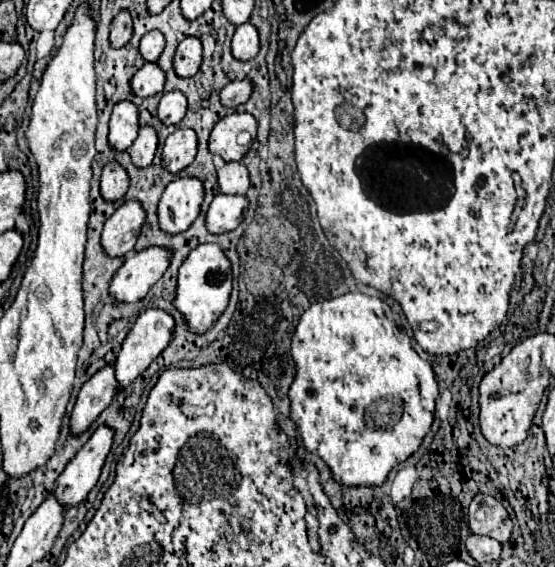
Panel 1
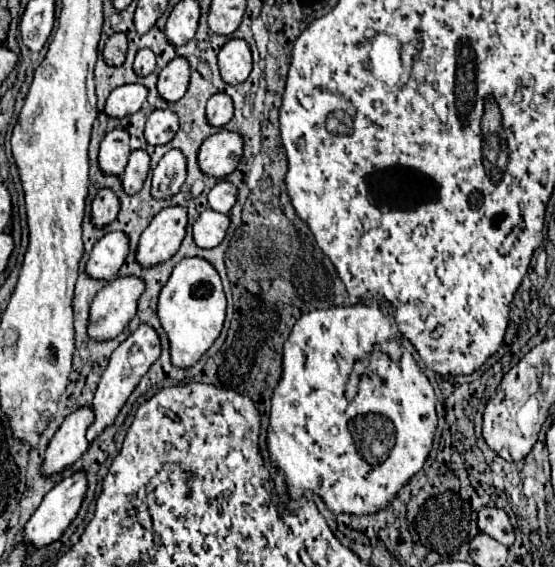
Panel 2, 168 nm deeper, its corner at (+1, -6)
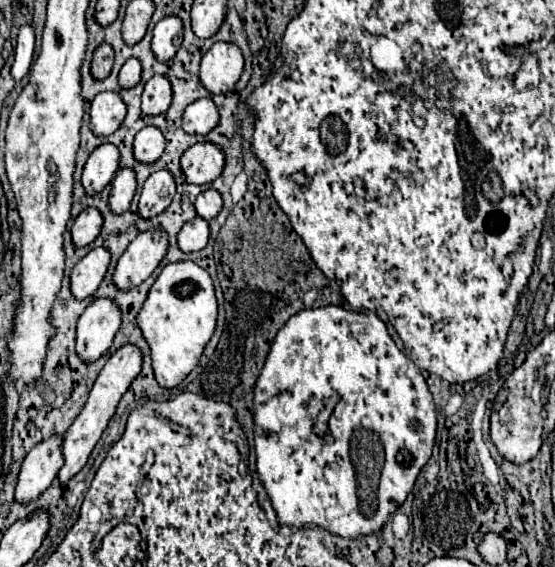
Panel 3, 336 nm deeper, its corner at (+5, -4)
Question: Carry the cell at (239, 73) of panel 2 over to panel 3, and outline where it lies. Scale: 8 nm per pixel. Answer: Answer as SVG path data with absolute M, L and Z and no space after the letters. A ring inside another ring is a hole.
M216 42L200 60L200 80L210 94L224 94L234 88L244 68L238 46Z

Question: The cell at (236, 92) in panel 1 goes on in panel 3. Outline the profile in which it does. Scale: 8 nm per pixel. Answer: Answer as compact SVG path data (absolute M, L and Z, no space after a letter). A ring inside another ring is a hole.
M210 98L196 100L194 104L188 104L182 114L182 128L188 134L208 134L216 124L220 116L216 110L216 104Z

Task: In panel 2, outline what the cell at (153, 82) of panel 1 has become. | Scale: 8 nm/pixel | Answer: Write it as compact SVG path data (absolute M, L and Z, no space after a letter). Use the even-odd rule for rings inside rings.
M126 84L126 86L118 86L116 90L110 92L108 102L106 102L106 114L108 116L128 116L134 114L142 108L142 104L148 98L148 90L142 84Z

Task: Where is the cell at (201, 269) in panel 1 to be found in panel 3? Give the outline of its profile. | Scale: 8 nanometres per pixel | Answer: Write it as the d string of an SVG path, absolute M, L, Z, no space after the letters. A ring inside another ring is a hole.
M174 262L164 266L136 318L142 336L150 344L154 376L162 388L178 386L198 366L202 350L214 334L216 314L214 286L204 268L196 262Z

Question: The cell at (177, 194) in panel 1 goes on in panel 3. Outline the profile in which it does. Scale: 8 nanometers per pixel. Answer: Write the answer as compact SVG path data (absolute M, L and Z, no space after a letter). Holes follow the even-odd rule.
M148 230L144 234L138 234L126 248L126 252L120 256L114 268L112 274L114 286L118 290L130 290L142 284L166 256L166 248L168 248L166 232Z

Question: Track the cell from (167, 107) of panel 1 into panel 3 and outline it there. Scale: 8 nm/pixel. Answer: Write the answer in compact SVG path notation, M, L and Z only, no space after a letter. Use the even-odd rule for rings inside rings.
M148 126L134 138L134 158L142 164L156 162L164 152L164 136L158 128Z

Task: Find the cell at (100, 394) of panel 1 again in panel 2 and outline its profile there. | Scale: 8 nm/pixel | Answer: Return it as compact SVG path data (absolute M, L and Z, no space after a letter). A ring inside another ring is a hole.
M82 406L74 410L58 428L54 438L48 444L46 458L42 464L44 474L56 474L62 472L66 466L74 464L90 446L86 440L86 430L90 428L90 422L94 422L94 410L92 406Z

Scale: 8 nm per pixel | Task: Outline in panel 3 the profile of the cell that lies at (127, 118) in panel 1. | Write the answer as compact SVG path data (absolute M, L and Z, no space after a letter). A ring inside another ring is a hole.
M102 144L90 154L82 172L82 186L88 196L98 194L108 182L112 182L118 170L118 162L120 152L114 144Z

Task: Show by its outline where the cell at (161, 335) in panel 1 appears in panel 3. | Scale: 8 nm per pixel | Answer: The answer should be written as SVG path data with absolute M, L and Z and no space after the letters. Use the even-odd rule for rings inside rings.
M132 344L122 346L118 352L114 352L114 354L110 356L110 360L108 360L106 366L102 368L102 372L100 372L100 376L98 376L98 380L96 380L96 384L94 384L94 388L92 388L92 392L90 392L90 396L88 396L86 406L82 408L80 416L72 422L72 426L70 426L68 432L64 434L64 442L62 442L64 464L62 464L62 468L58 470L58 476L56 476L56 480L58 480L60 484L66 484L74 474L78 474L78 472L84 468L84 464L86 464L92 448L96 446L96 442L100 440L104 428L108 426L108 420L112 418L112 414L114 414L114 410L116 410L116 404L120 402L122 394L128 390L128 386L132 384L132 380L138 376L140 368L142 368L142 354L140 354L140 350L138 350L136 346L132 346Z

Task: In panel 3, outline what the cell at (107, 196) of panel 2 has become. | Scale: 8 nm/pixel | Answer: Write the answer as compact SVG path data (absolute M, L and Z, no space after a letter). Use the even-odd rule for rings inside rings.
M86 208L80 212L80 216L74 220L74 226L70 230L72 244L76 248L88 246L98 238L98 232L102 228L102 216L96 208Z

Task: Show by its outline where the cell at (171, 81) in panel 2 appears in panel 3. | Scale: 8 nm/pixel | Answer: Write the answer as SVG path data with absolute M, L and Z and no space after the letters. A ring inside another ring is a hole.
M164 76L150 78L142 92L142 104L140 104L142 114L146 114L146 116L164 114L170 108L170 102L172 102L170 82Z

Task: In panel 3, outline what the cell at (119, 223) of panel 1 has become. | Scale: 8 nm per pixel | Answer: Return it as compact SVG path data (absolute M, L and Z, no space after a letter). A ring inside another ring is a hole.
M94 248L88 256L84 256L72 270L70 274L70 292L76 300L84 300L88 296L92 296L106 270L110 264L110 254L106 248Z

